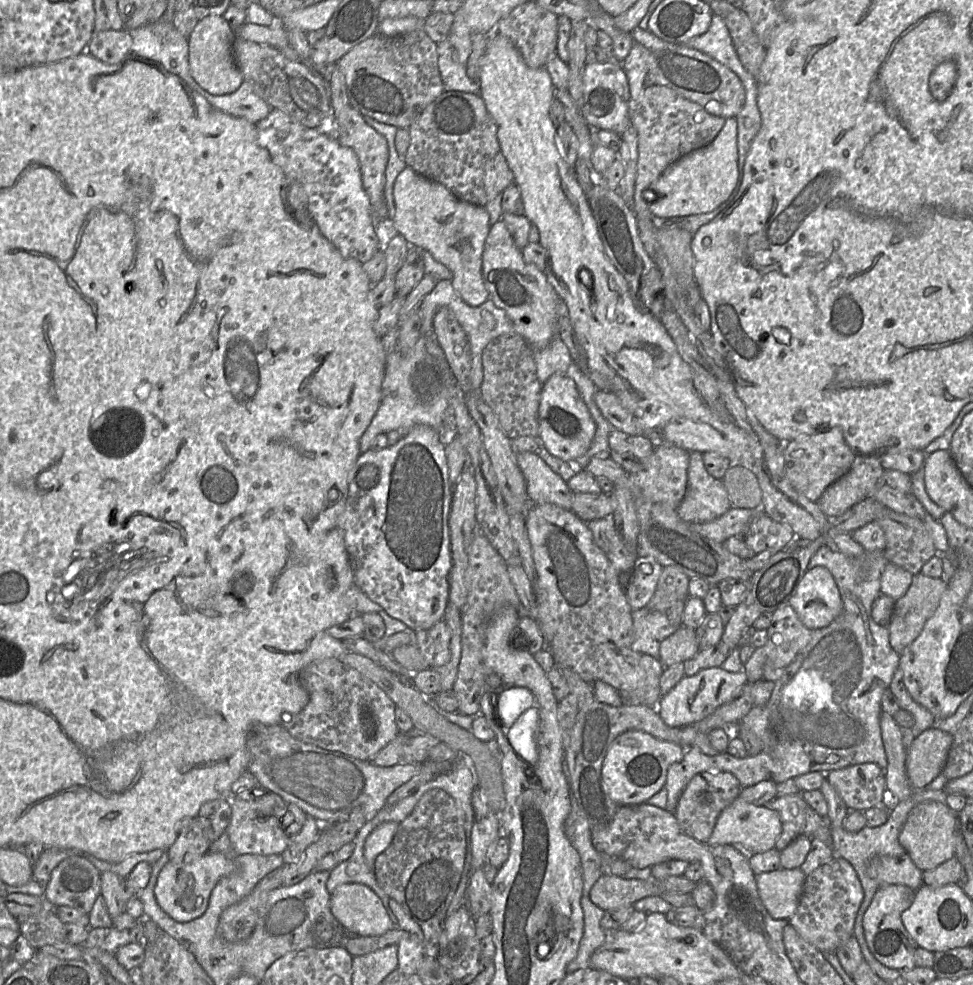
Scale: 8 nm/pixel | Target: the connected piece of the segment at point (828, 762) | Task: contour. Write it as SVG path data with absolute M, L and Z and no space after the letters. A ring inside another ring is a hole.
M826 545L821 546L812 555L808 569L821 566L831 573L840 592L842 611L828 626L811 630L809 643L796 655L795 663L775 682L766 704L774 732L772 747L757 755L744 758L737 758L726 752L709 756L698 747L686 749L682 760L671 764L667 770L663 786L668 792L665 808L667 811L675 813L678 799L687 783L693 776L704 771L729 772L744 788L754 786L761 781L778 784L809 772L828 773L862 763L875 763L885 770L888 762L882 740L880 716L882 695L887 688L891 689L900 709L909 712L914 718L912 733L915 736L932 728L935 717L929 710L915 702L905 687L903 671L899 667L900 654L890 645L888 625L877 624L871 616L873 602L883 595L880 590L880 578L887 563L884 552L864 551L859 556L848 556L832 551Z

